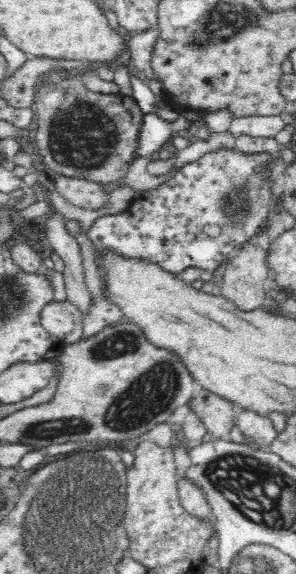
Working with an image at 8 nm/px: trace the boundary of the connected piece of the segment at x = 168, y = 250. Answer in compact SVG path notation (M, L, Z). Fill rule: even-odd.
M223 147L222 150L215 150L206 153L202 158L182 166L168 182L164 182L162 186L158 186L156 190L144 190L142 194L138 194L133 200L131 207L123 211L120 214L115 215L104 215L100 218L94 220L94 222L88 227L88 232L86 232L86 238L89 240L89 243L92 245L94 254L96 255L95 261L100 263L100 270L102 270L102 262L109 255L118 255L122 259L134 259L137 262L143 260L145 263L156 264L162 270L170 272L173 275L180 274L182 270L186 268L202 268L202 270L210 270L217 272L221 269L222 264L225 260L233 254L242 244L250 240L257 232L262 228L265 223L266 217L271 211L272 204L272 195L273 190L278 186L274 184L268 184L265 178L267 177L266 169L270 167L277 167L278 164L273 160L270 154L267 152L258 152L254 154L244 154L239 152L237 149L230 149Z

